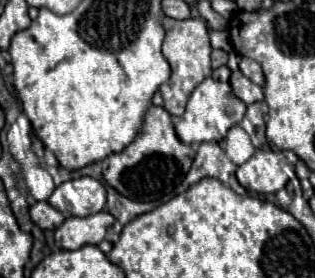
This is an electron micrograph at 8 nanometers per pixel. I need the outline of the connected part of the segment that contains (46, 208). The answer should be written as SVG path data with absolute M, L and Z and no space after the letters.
M35 202L31 206L29 214L31 214L31 220L43 230L47 230L47 228L55 230L65 220L65 216L59 210L55 210L49 202Z

